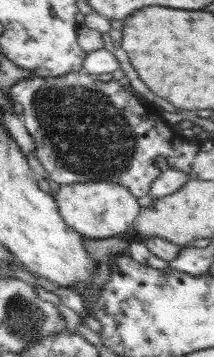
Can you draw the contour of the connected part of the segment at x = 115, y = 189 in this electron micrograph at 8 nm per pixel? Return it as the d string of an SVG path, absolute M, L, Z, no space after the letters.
M107 181L58 185L52 194L63 221L80 235L90 239L107 239L127 232L134 225L142 207L138 198L125 185Z

